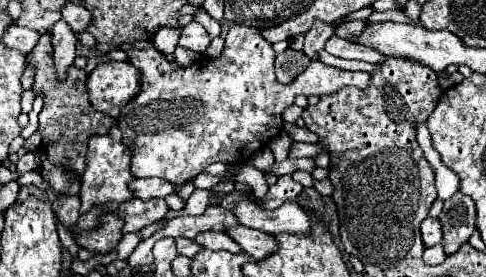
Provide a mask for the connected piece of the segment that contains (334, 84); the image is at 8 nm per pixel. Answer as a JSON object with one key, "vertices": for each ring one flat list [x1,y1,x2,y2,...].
{"vertices":[[238,24,232,26,226,34,226,44,220,58,200,58,186,68,166,60,166,56,156,48,138,50,130,44,122,44,122,50,128,52,130,64,134,64,140,70,140,94,132,102,128,102,128,106,124,106,124,110,118,116,118,126,124,134,124,144,132,148,130,170,136,178,158,176,176,186,204,172,214,162,246,164,252,158,252,154,268,146,268,142,282,132,282,112,294,104,294,98,298,94,326,96,346,86,366,90,366,86,372,80,370,72,344,72,316,60,290,84,280,84,274,76,272,44,266,42,256,28]]}

